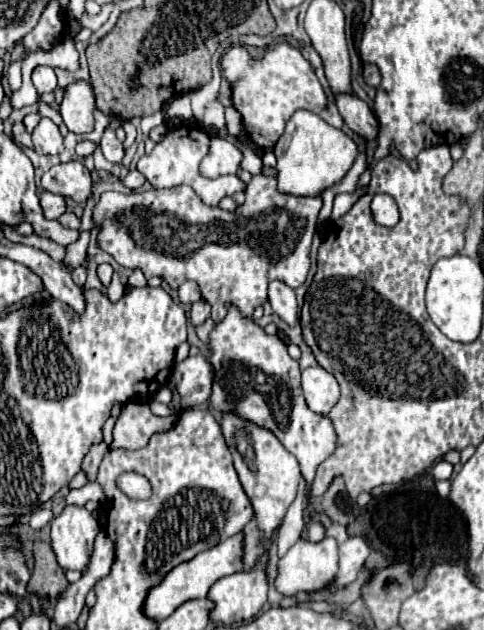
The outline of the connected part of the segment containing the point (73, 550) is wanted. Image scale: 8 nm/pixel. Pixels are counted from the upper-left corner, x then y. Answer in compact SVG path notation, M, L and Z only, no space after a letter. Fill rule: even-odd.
M66 506L60 516L50 520L50 534L52 534L52 548L58 558L58 564L64 570L84 570L90 564L94 538L100 532L98 520L84 508L84 506Z

